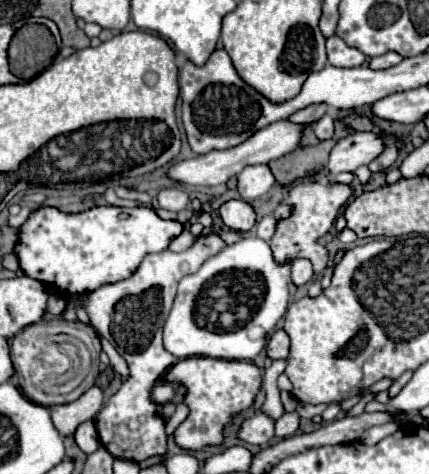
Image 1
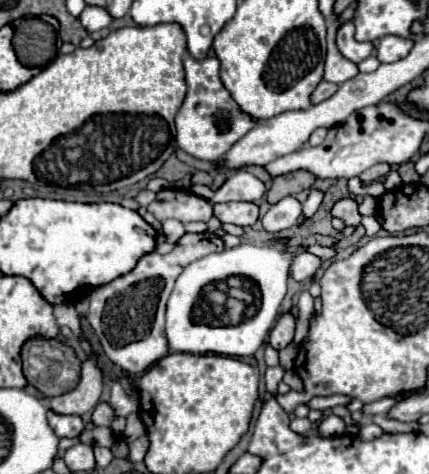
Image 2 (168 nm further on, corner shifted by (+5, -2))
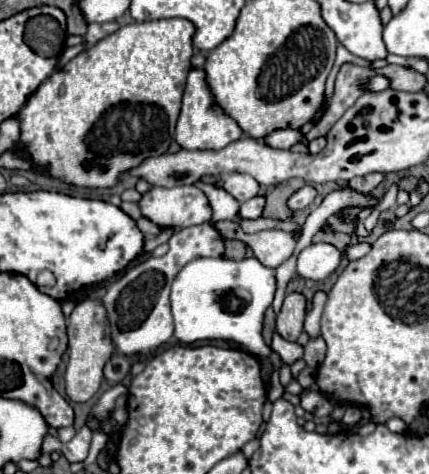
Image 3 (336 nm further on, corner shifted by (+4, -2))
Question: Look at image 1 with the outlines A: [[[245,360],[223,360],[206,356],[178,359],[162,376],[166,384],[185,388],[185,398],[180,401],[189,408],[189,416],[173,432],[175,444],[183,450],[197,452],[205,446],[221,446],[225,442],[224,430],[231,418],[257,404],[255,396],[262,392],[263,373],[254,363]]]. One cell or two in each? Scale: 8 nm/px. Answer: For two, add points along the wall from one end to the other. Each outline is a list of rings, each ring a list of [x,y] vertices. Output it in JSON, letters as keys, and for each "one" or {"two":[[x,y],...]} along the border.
{"A":"one"}

